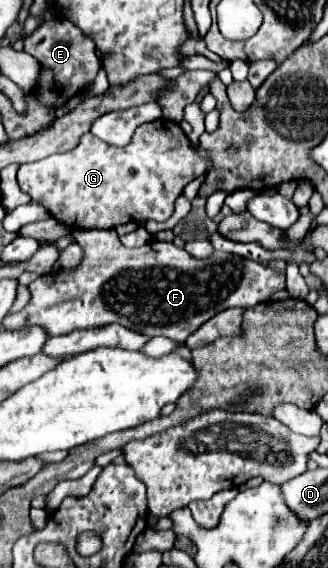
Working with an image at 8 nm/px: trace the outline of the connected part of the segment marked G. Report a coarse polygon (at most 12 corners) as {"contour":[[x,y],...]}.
{"contour":[[179,124],[125,148],[87,132],[23,164],[23,192],[71,228],[167,220],[211,164]]}

